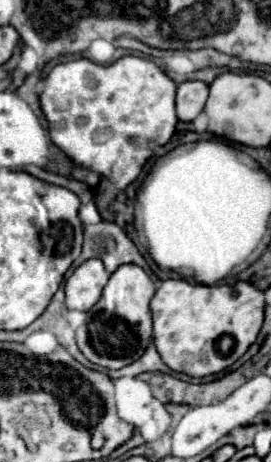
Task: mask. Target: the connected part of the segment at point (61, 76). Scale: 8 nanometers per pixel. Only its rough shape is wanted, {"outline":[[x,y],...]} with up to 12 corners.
{"outline":[[148,59],[58,63],[52,143],[118,189],[178,123]]}

